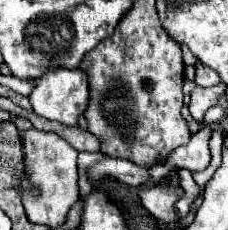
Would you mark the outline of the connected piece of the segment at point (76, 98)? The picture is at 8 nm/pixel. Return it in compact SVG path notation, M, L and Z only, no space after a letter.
M51 70L45 76L35 80L35 90L29 96L31 100L31 108L35 114L47 118L47 120L55 120L63 126L77 126L79 116L85 112L87 108L87 98L89 98L89 86L87 86L87 74L81 70Z

